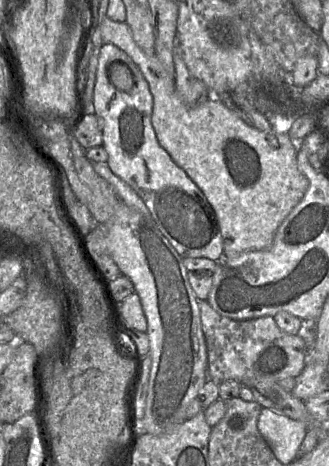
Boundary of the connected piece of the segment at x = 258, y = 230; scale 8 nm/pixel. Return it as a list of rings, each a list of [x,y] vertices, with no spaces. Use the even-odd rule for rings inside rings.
[[[106,17],[100,21],[99,29],[103,42],[112,43],[124,51],[146,79],[153,97],[151,121],[158,142],[203,192],[212,207],[223,238],[223,256],[234,258],[247,251],[269,248],[277,229],[308,188],[308,180],[298,169],[296,162],[297,143],[280,126],[261,131],[248,125],[214,97],[197,107],[188,107],[176,91],[175,78],[170,77],[155,55],[146,54],[136,44],[126,22],[113,21]]]

